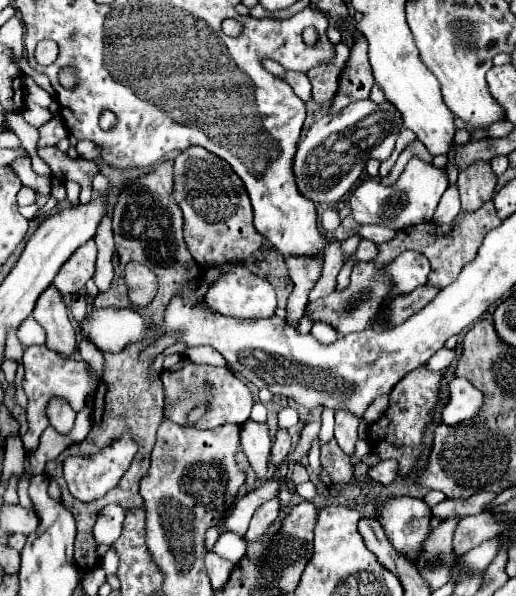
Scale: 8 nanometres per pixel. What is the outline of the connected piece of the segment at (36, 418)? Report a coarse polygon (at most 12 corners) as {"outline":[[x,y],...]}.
{"outline":[[45,345],[23,353],[29,399],[23,435],[35,451],[50,425],[45,407],[65,397],[75,411],[97,389],[85,361]]}

